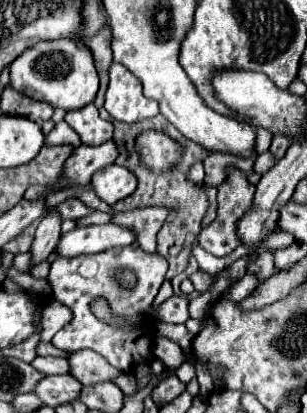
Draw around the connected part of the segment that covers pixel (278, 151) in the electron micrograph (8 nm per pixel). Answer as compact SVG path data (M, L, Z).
M283 135L273 137L269 150L274 155L276 161L280 160L286 153L287 149L291 145L291 141Z

